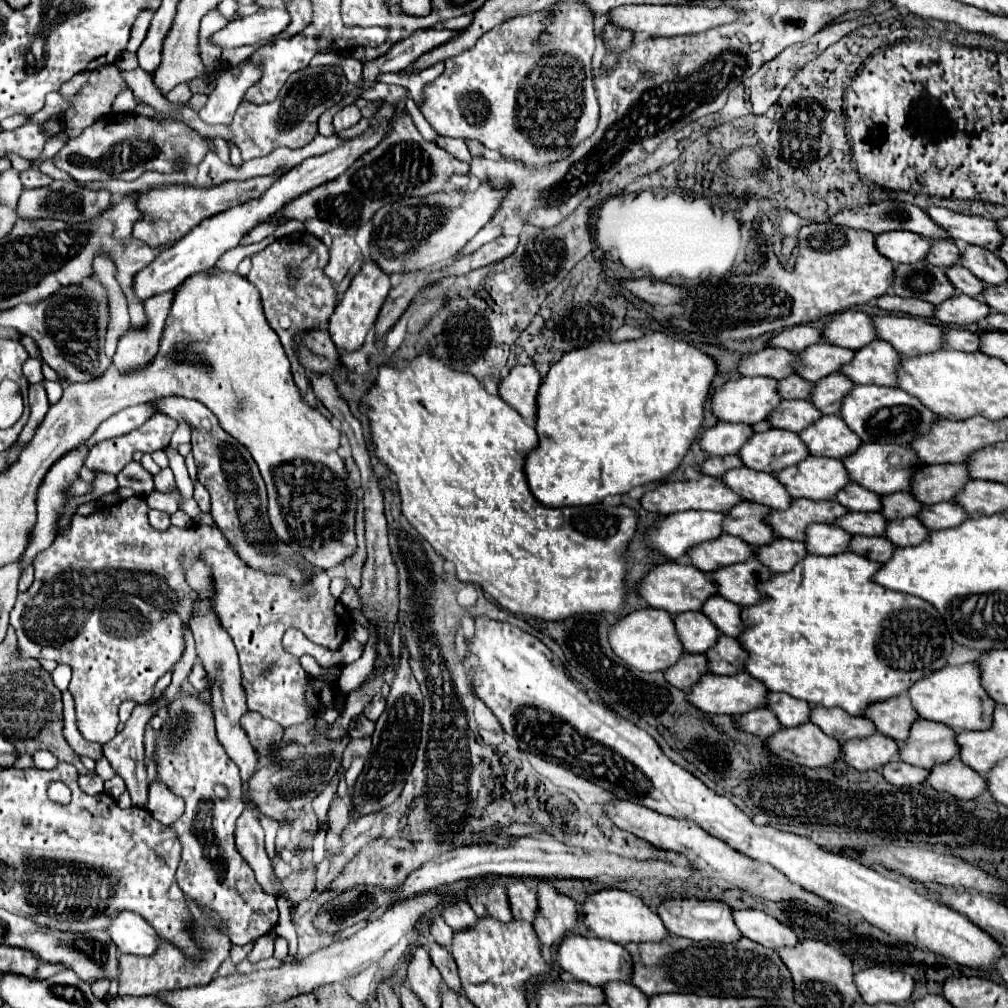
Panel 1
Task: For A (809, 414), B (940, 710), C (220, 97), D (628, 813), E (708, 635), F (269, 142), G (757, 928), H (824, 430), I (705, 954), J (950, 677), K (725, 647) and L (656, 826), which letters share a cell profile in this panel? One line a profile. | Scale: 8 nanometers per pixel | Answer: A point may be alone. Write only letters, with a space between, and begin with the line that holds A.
A
B J
C
D L
E
F
G
H
I
K

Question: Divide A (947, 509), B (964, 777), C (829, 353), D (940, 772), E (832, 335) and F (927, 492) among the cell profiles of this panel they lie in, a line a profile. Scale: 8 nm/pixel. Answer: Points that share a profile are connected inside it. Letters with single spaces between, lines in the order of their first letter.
A
B D
C
E
F

